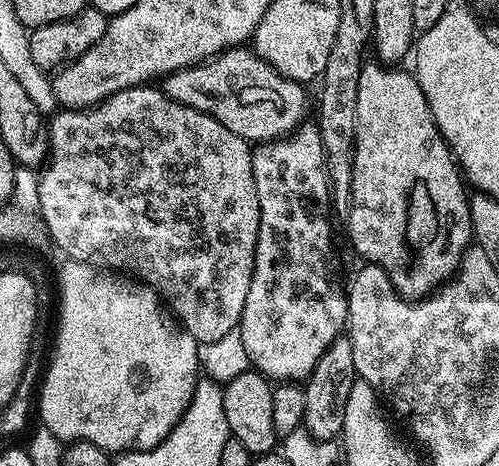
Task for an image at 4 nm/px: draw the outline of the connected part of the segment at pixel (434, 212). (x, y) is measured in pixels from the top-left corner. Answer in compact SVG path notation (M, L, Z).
M370 60L365 63L362 67L362 71L360 72L360 82L359 82L359 92L357 93L357 101L356 101L356 130L355 130L355 152L354 152L354 167L352 168L352 188L351 188L351 204L350 204L350 213L345 216L344 223L346 223L346 230L350 233L350 242L354 245L354 250L356 253L362 257L362 260L365 260L367 263L379 266L383 272L388 276L388 280L392 280L392 284L396 288L396 292L402 298L409 298L411 300L417 300L419 298L424 298L428 294L434 293L435 290L438 289L439 286L446 285L447 282L450 281L451 278L454 277L458 272L458 265L462 262L462 257L464 256L464 252L469 246L472 244L472 231L470 228L470 200L468 197L468 186L464 181L463 175L460 173L460 167L454 157L450 152L449 146L447 146L446 141L442 139L442 133L438 130L437 124L434 123L434 117L432 116L432 112L428 108L428 100L424 96L424 92L420 88L420 84L418 83L418 79L414 77L413 73L409 69L406 70L398 70L402 68L395 68L390 64L383 64L377 60Z

